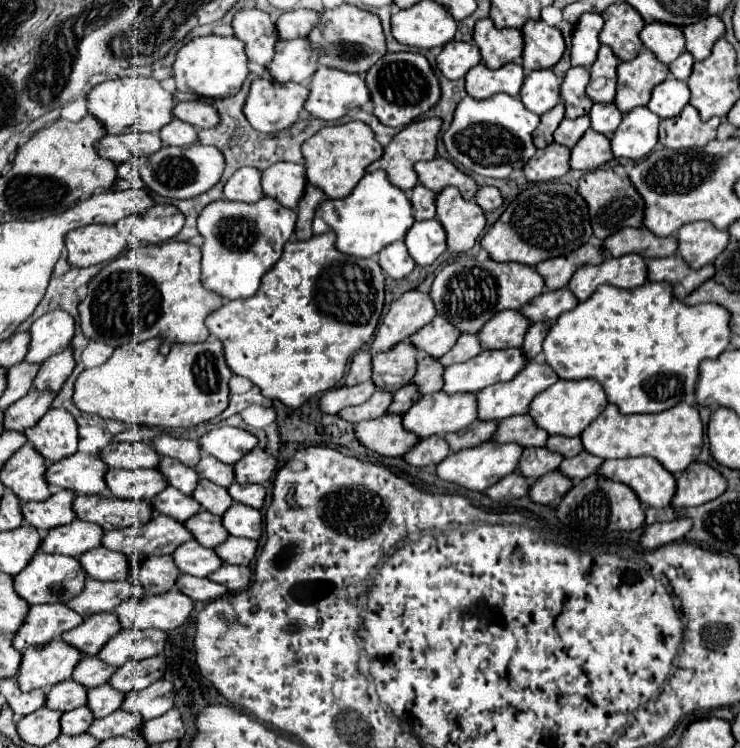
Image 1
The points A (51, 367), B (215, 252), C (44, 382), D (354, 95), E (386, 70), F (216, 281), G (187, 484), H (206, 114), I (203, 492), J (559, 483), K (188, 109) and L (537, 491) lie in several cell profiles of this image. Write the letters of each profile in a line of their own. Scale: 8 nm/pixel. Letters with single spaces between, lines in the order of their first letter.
A C
B F
D
E
G
H K
I
J L

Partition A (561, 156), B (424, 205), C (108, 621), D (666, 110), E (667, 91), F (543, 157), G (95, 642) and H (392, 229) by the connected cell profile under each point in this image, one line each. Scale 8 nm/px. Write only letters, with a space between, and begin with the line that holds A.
A F
B
C G
D E
H

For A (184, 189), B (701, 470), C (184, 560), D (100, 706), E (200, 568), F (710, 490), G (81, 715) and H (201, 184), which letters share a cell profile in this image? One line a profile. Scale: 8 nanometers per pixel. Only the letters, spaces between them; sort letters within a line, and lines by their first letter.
A H
B F
C E
D
G

